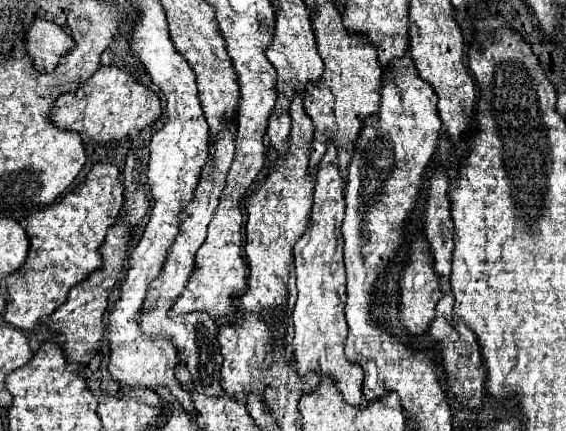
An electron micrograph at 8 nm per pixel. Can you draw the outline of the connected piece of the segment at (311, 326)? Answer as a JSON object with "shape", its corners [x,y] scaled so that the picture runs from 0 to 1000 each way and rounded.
{"shape":[[[583,332],[576,360],[558,392],[555,480],[537,545],[519,568],[523,671],[527,694],[516,722],[519,749],[519,852],[527,870],[555,861],[569,875],[587,875],[608,930],[633,944],[640,930],[640,856],[622,847],[608,824],[615,754],[608,735],[611,708],[611,633],[604,601],[604,508],[608,508],[608,420],[597,401],[594,341]]]}

